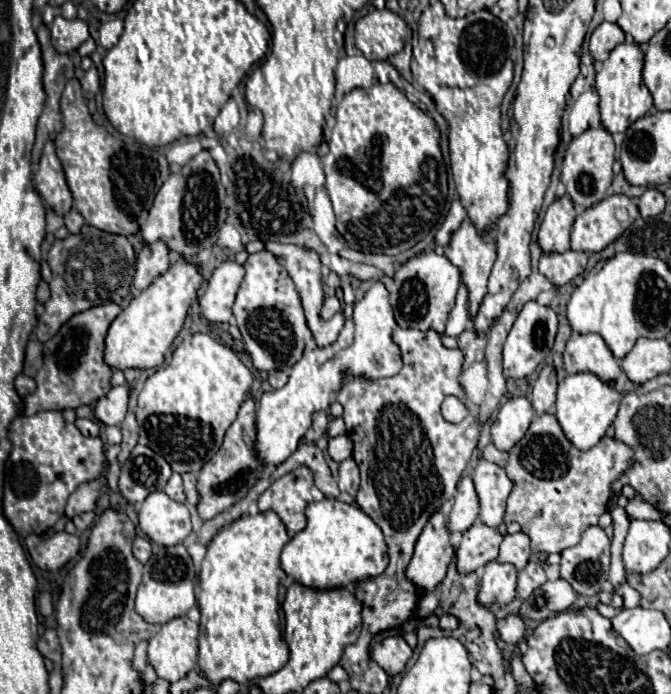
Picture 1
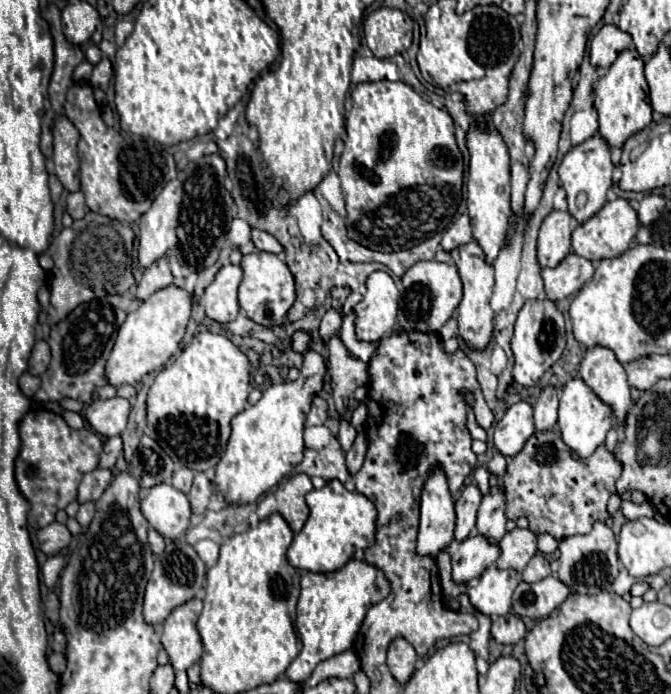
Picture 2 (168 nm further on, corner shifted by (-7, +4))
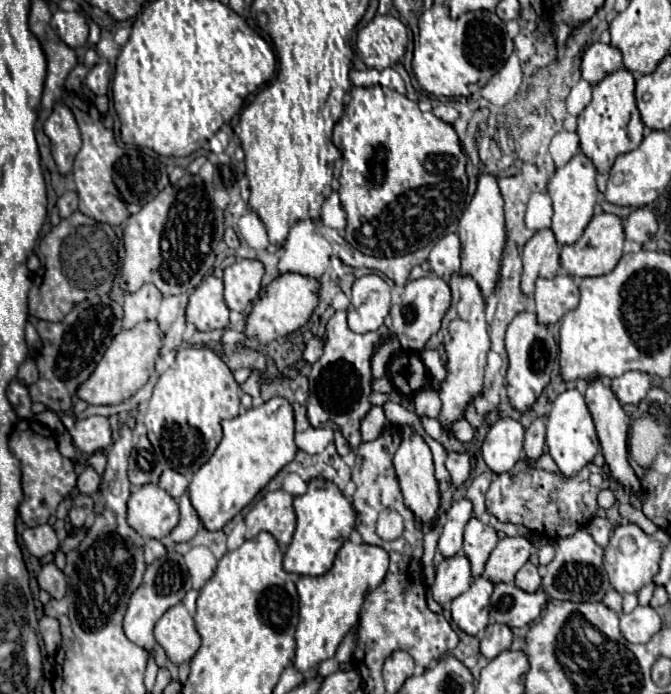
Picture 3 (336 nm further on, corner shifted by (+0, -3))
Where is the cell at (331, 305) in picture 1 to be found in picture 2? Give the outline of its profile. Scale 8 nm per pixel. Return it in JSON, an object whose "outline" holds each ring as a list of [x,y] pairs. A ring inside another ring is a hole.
{"outline":[[[333,308],[325,312],[325,316],[321,318],[321,328],[319,328],[319,336],[323,340],[323,344],[327,344],[333,336],[337,336],[337,332],[341,330],[341,314],[335,312]]]}

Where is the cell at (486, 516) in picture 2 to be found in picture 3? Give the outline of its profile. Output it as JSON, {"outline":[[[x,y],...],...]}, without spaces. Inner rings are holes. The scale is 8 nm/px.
{"outline":[[[472,517],[466,523],[462,549],[464,549],[464,555],[472,563],[474,577],[484,571],[484,563],[486,563],[488,555],[492,553],[492,549],[496,547],[496,543],[498,543],[498,535],[490,525],[482,523],[478,517]]]}

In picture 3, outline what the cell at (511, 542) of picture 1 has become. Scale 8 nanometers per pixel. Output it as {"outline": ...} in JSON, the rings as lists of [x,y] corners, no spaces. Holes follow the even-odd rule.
{"outline":[[[504,537],[490,553],[482,575],[494,583],[512,583],[514,575],[528,561],[530,551],[532,545],[526,537]]]}

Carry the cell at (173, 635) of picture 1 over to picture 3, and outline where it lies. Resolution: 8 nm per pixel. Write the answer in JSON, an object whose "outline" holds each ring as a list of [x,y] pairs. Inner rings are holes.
{"outline":[[[190,591],[178,605],[170,607],[154,627],[156,643],[174,665],[190,661],[200,649],[200,635],[194,627],[198,591]]]}

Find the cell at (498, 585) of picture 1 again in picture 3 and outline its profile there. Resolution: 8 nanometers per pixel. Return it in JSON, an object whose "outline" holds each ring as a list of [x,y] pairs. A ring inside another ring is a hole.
{"outline":[[[478,577],[472,581],[470,589],[462,595],[458,595],[451,603],[451,617],[456,625],[470,633],[470,635],[482,635],[480,631],[486,629],[490,623],[488,619],[488,603],[494,591],[494,583],[488,577]]]}

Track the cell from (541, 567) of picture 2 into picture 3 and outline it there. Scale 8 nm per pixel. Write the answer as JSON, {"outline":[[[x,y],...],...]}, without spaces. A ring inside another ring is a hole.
{"outline":[[[530,561],[524,563],[524,567],[516,573],[516,587],[520,587],[522,591],[532,593],[540,587],[540,583],[542,583],[542,579],[538,575],[538,567],[532,565]]]}

